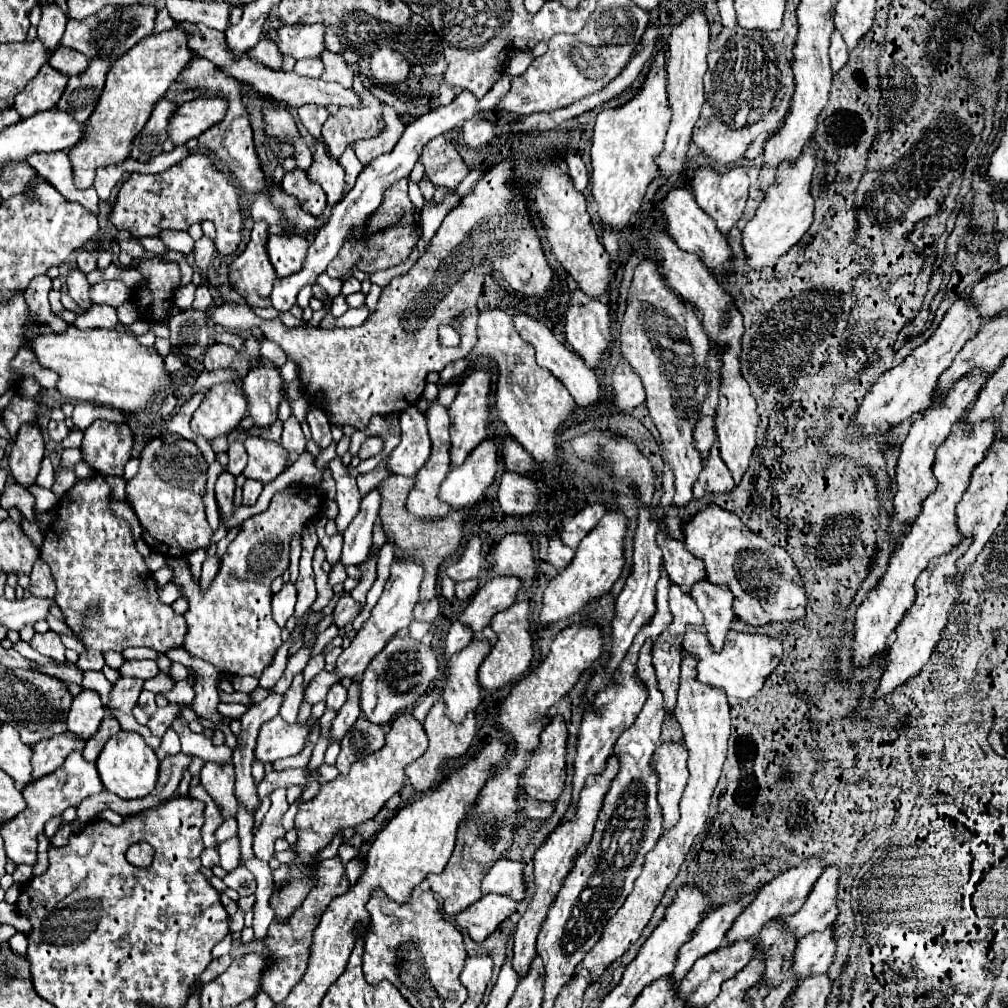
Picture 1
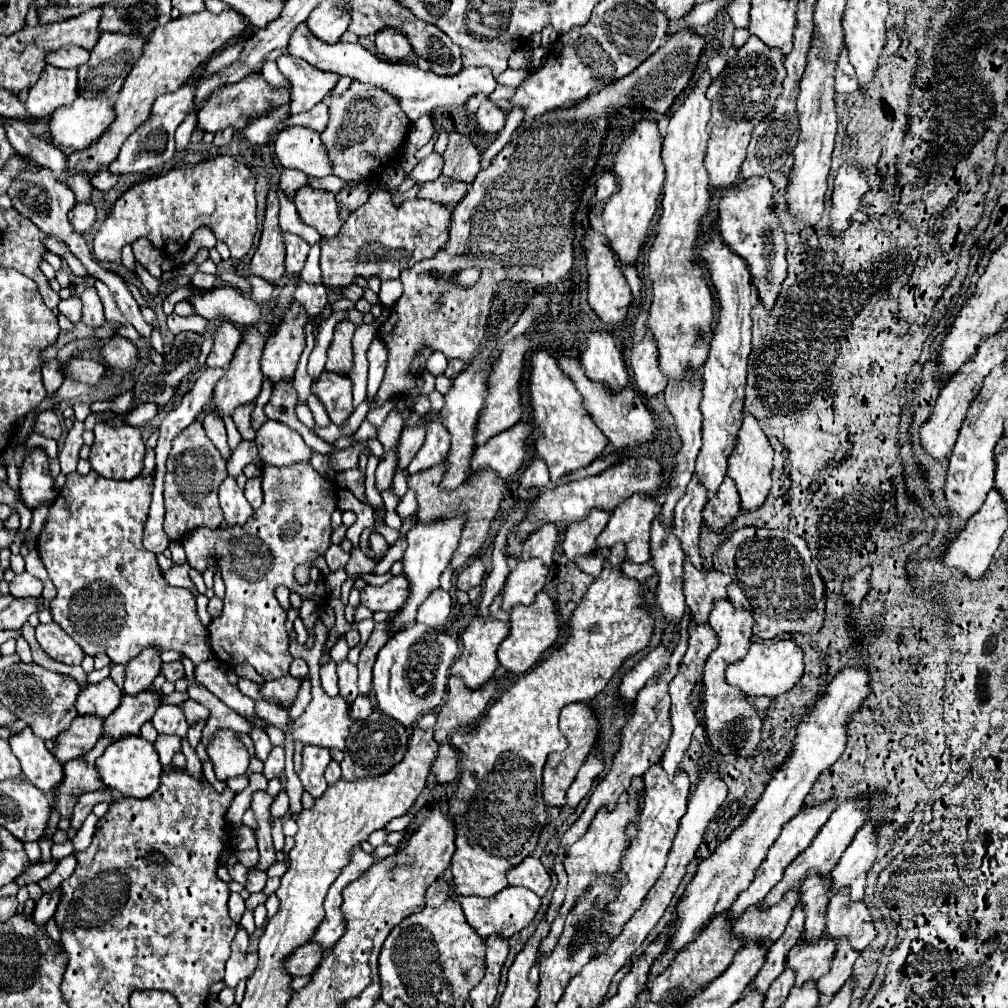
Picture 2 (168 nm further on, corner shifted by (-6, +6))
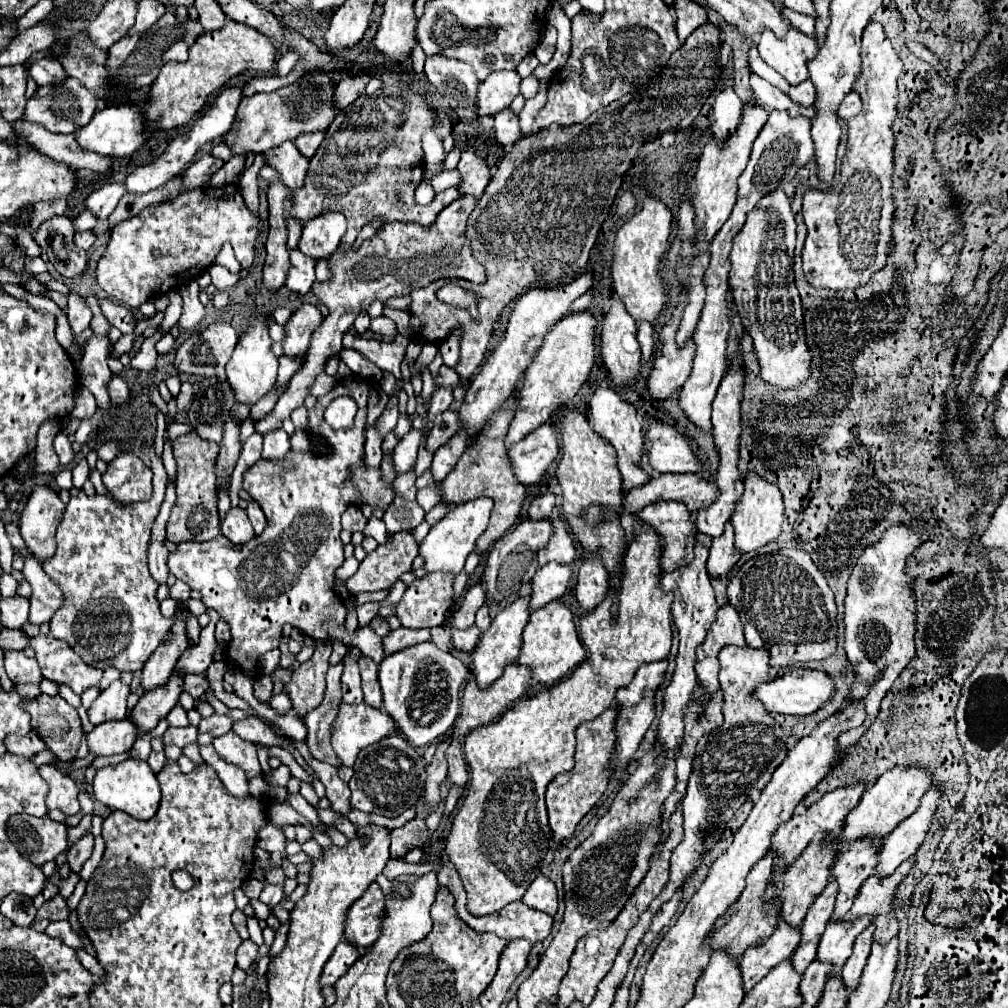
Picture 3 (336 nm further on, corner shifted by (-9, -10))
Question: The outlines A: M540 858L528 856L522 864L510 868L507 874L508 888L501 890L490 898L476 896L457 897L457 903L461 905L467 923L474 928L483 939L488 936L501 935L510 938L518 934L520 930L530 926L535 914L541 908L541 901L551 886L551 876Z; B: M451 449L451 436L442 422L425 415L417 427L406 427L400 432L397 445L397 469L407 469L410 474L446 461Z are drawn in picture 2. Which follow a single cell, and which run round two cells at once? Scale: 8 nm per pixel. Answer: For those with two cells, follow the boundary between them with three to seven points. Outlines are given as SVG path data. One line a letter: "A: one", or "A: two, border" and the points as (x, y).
A: two, border (508, 887), (527, 887), (541, 898)
B: two, border (421, 424), (425, 427), (423, 443), (407, 465), (407, 468)

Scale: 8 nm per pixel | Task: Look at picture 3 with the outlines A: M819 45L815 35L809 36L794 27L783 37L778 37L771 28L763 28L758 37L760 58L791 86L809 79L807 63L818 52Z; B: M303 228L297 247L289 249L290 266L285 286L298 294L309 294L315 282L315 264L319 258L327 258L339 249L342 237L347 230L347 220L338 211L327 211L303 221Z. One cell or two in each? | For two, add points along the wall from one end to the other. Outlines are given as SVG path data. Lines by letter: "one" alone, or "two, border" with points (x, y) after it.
A: one
B: two, border (297, 246), (303, 253), (316, 259)

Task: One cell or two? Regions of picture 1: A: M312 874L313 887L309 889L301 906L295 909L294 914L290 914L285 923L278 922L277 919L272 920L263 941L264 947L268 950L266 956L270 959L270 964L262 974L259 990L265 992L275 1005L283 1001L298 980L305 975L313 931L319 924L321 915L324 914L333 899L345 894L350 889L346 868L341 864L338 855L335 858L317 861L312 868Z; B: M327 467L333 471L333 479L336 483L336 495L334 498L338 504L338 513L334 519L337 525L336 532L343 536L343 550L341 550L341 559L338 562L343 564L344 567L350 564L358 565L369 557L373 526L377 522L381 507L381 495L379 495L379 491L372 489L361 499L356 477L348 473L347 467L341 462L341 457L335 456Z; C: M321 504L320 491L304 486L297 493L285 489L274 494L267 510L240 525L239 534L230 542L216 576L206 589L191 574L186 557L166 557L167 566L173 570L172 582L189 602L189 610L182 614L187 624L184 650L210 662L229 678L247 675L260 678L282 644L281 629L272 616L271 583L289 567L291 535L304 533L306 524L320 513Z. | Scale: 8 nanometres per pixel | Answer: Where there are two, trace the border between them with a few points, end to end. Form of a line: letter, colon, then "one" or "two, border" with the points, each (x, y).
A: one
B: two, border (362, 499), (358, 511), (342, 535)
C: one

